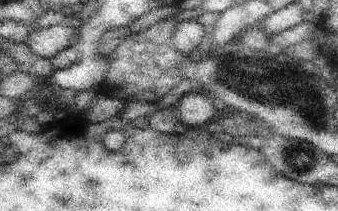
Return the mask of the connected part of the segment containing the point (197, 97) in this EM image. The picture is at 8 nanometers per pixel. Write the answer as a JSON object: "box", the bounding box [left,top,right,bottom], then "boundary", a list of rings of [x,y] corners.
{"box":[176,90,218,126],"boundary":[[[190,90],[188,94],[182,94],[176,102],[176,112],[186,126],[208,126],[214,122],[214,114],[218,112],[218,106],[214,100],[206,100],[204,92]]]}

